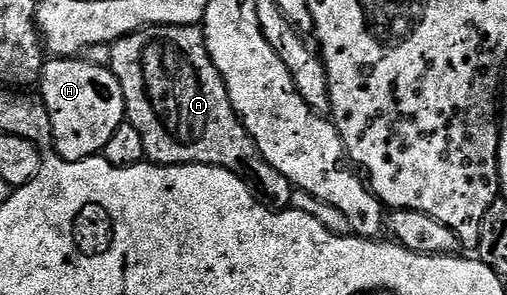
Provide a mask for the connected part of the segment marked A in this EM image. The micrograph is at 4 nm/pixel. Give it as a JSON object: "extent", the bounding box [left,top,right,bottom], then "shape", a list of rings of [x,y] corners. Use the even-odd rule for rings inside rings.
{"extent":[109,24,295,212],"shape":[[[160,24],[141,28],[131,36],[114,41],[110,53],[112,62],[109,69],[116,82],[120,82],[120,90],[124,90],[126,120],[140,130],[149,163],[211,164],[213,168],[223,168],[241,178],[265,208],[280,212],[291,207],[295,187],[288,178],[284,178],[284,174],[280,174],[280,170],[273,168],[262,157],[262,151],[243,126],[228,98],[224,78],[208,54],[206,33],[201,27],[193,24]]]}

